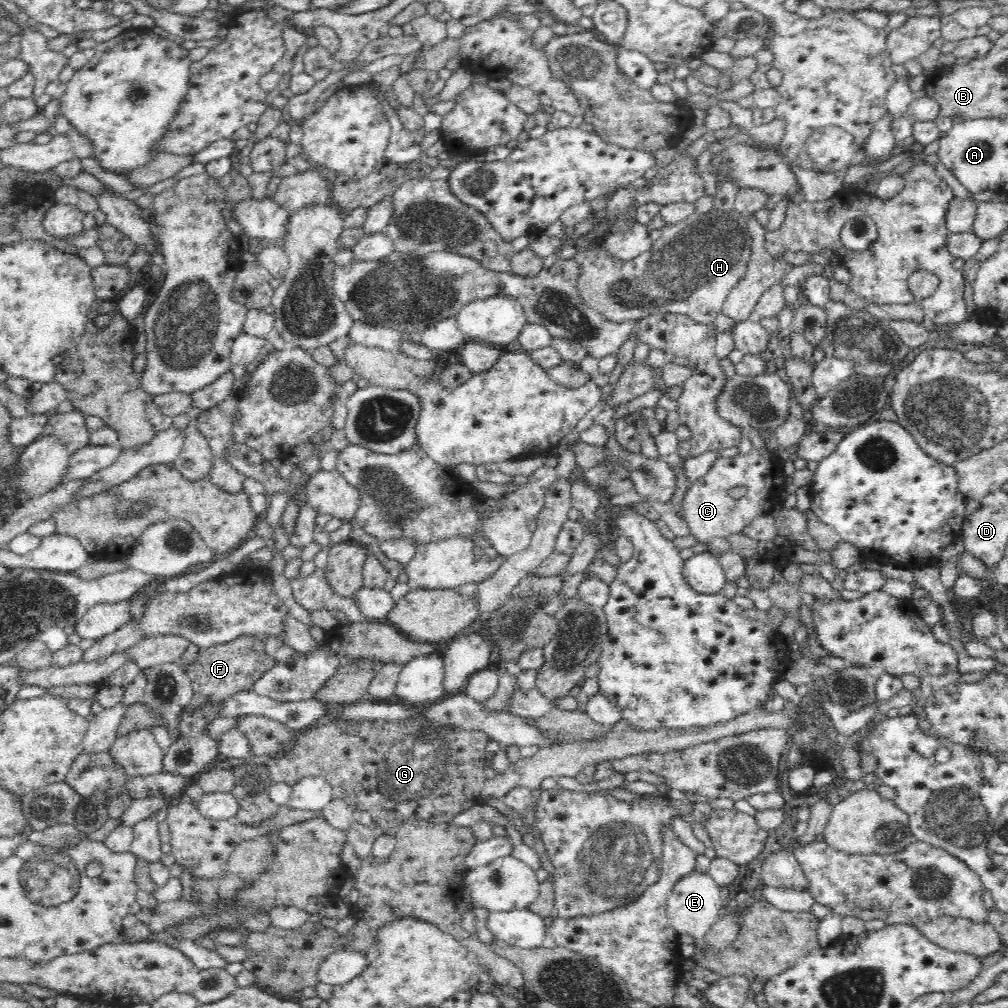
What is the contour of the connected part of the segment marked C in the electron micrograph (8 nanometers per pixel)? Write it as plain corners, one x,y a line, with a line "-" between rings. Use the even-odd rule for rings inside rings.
753,448
748,454
738,453
733,457
720,455
714,462
714,466
702,478
696,479
686,492
686,496
684,496
684,519
688,523
690,534
698,540
698,543
706,544
706,553
710,553
719,559
722,554
731,550
728,536
740,533
756,518
771,513
776,506
782,505
782,492
786,487
787,476
782,471
784,461
777,456
776,452
772,453
773,455
770,458
766,458
768,454
762,454
760,450
-
738,486
746,487
747,493
734,499
729,495
729,490

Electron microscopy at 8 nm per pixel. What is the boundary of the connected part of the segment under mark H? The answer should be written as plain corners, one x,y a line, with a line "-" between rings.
712,208
709,212
692,213
678,224
664,225
662,236
653,242
652,248
632,260
623,260
613,256
605,248
605,232
601,240
590,245
588,250
576,252
574,260
578,262
578,297
584,305
596,310
609,322
622,323
638,321
657,313
672,312
684,314
700,324
712,324
716,314
721,313
723,302
736,284
745,278
748,261
752,256
752,234
747,219
735,209
722,212

